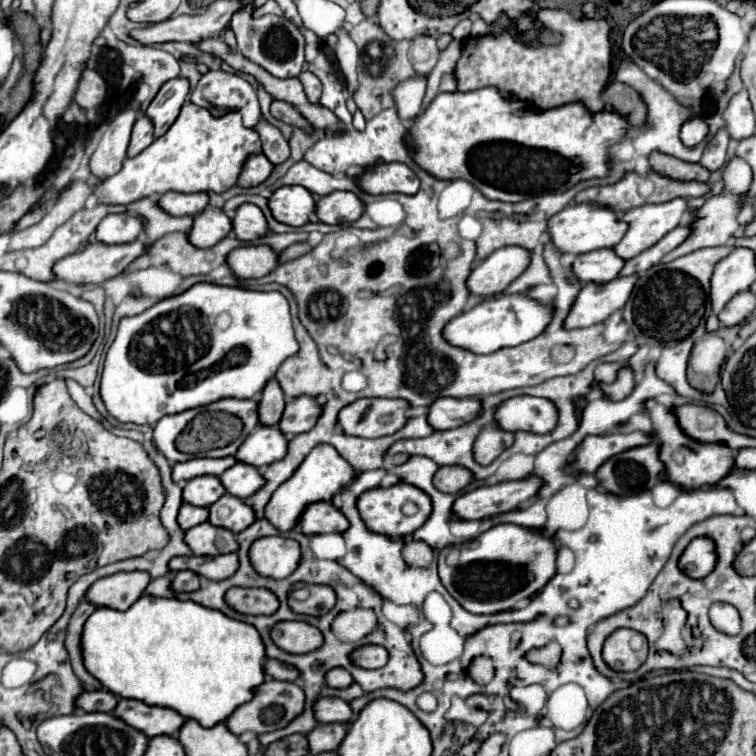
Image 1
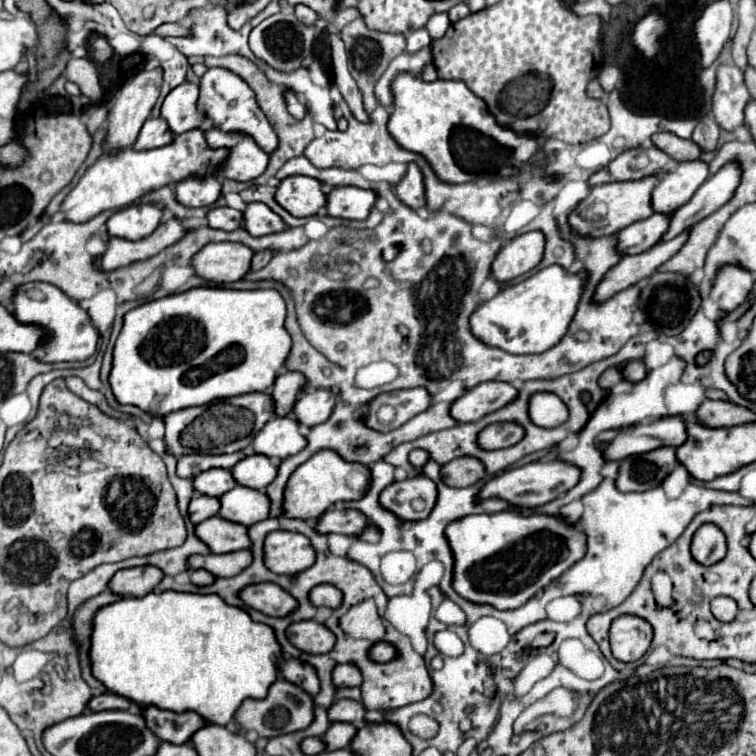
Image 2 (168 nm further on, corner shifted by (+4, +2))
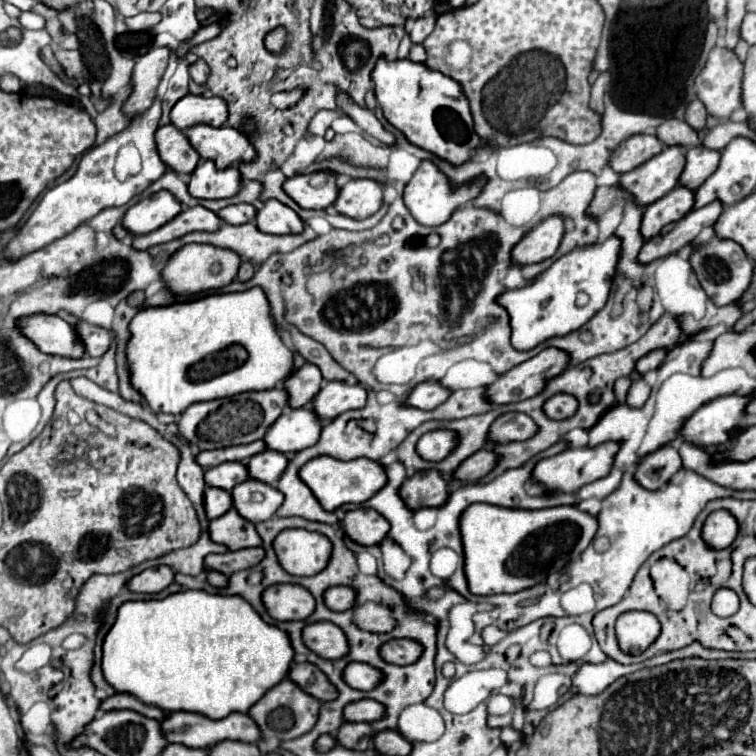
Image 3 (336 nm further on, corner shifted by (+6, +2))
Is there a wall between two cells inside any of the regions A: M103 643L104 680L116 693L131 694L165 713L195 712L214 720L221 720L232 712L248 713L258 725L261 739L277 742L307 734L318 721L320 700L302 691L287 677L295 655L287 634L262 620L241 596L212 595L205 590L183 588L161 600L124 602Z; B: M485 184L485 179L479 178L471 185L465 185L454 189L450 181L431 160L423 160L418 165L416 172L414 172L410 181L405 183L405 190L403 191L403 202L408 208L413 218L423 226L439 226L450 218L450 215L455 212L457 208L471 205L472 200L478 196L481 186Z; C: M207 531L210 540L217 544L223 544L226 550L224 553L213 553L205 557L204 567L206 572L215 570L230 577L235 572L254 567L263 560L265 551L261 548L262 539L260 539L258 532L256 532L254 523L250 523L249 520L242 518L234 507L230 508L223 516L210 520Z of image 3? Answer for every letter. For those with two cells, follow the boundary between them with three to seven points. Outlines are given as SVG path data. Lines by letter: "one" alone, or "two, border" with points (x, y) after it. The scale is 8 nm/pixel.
A: two, border (287, 677), (282, 678), (270, 687), (247, 712)
B: one
C: two, border (260, 546), (243, 547), (226, 550)

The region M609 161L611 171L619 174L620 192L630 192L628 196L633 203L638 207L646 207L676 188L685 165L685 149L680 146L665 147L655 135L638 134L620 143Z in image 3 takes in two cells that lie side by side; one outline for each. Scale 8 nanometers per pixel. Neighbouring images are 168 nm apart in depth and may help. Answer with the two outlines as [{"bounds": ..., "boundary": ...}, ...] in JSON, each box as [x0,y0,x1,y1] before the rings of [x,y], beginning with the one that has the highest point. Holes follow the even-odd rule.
[{"bounds":[609,134,665,174],"boundary":[[[638,134],[626,138],[613,152],[609,168],[616,174],[634,171],[664,150],[665,145],[655,135]]]},{"bounds":[619,147,684,207],"boundary":[[[665,147],[660,154],[634,171],[619,175],[619,190],[630,192],[628,196],[638,207],[650,206],[676,188],[684,165],[684,148]]]}]

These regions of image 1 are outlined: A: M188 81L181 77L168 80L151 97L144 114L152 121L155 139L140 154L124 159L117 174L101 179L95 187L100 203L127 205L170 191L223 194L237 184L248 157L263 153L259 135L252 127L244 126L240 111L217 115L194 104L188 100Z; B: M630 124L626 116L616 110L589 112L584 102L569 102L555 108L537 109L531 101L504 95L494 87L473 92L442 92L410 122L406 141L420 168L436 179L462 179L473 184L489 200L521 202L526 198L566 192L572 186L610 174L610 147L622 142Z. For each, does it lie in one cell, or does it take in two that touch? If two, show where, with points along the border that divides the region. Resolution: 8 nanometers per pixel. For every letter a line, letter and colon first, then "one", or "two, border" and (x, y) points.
A: two, border (188, 100), (181, 106), (175, 120), (165, 132), (155, 138)
B: one

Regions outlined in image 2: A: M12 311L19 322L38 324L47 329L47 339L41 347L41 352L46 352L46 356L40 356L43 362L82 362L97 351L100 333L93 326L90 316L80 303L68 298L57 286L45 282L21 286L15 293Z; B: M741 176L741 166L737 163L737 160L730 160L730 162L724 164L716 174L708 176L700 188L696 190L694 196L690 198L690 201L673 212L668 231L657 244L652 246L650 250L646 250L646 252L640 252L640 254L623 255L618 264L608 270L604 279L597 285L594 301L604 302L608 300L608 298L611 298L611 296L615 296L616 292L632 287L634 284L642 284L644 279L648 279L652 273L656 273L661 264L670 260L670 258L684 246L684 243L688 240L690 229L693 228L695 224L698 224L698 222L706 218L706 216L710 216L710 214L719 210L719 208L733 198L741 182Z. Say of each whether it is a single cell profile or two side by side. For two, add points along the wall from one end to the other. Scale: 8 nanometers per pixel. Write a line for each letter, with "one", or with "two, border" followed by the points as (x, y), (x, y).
A: one
B: two, border (689, 229), (684, 229), (670, 239), (661, 240)

